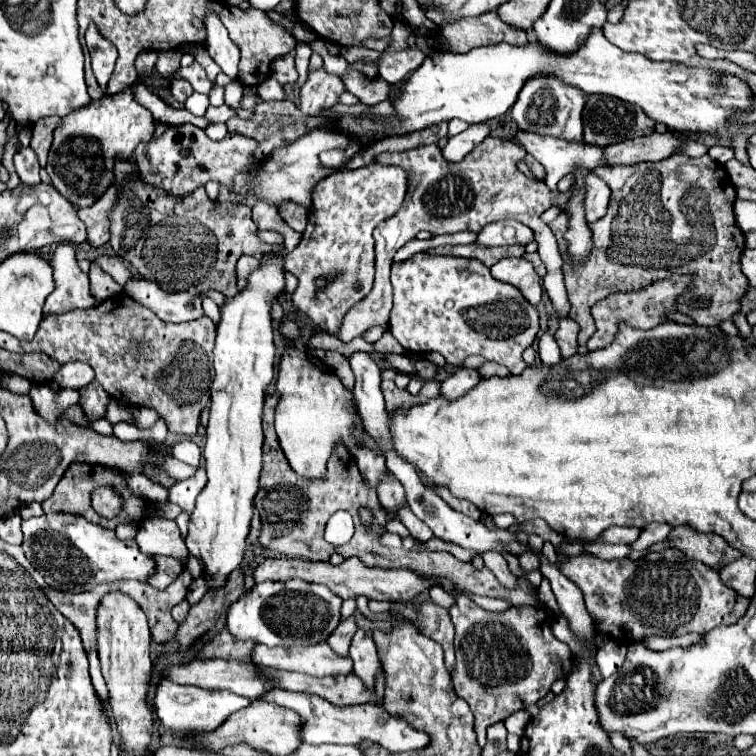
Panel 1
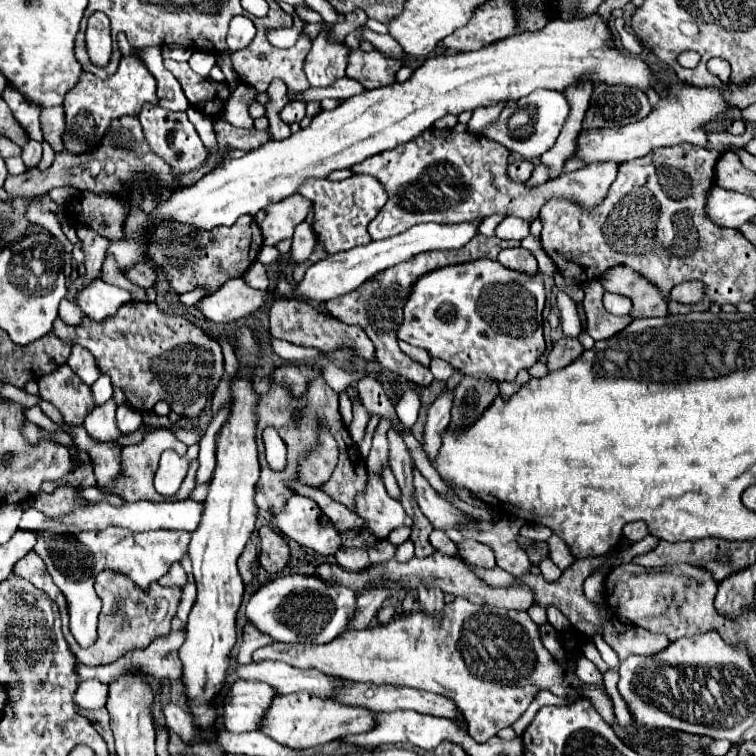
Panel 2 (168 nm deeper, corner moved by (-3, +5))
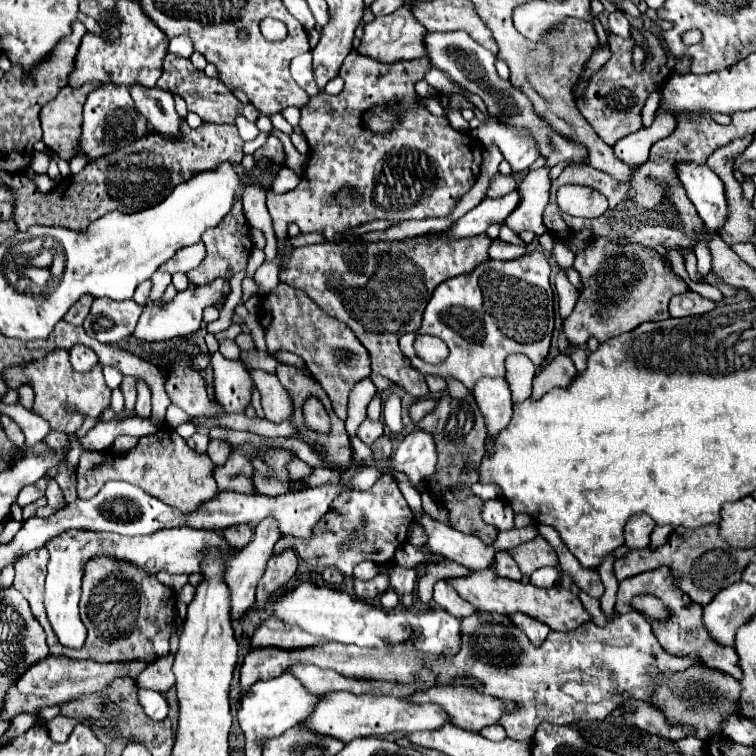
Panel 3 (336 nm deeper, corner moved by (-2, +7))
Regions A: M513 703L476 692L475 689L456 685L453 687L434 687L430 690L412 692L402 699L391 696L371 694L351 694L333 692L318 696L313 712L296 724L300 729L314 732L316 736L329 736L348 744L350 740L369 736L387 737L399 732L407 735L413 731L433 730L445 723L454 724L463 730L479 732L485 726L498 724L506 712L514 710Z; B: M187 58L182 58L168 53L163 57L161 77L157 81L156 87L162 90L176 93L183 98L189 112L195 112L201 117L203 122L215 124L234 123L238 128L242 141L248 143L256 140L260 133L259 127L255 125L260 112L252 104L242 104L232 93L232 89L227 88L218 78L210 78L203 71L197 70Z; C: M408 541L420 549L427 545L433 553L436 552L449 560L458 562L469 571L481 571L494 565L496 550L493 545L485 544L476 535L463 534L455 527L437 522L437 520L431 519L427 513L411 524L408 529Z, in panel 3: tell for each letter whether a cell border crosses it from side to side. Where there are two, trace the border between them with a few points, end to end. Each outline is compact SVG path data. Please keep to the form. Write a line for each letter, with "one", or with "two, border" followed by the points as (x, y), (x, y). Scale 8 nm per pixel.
A: two, border (402, 699), (420, 704), (427, 702), (436, 703), (444, 712), (448, 722)
B: two, border (234, 122), (233, 118), (240, 112), (254, 123)
C: two, border (417, 520), (427, 537), (427, 544)

